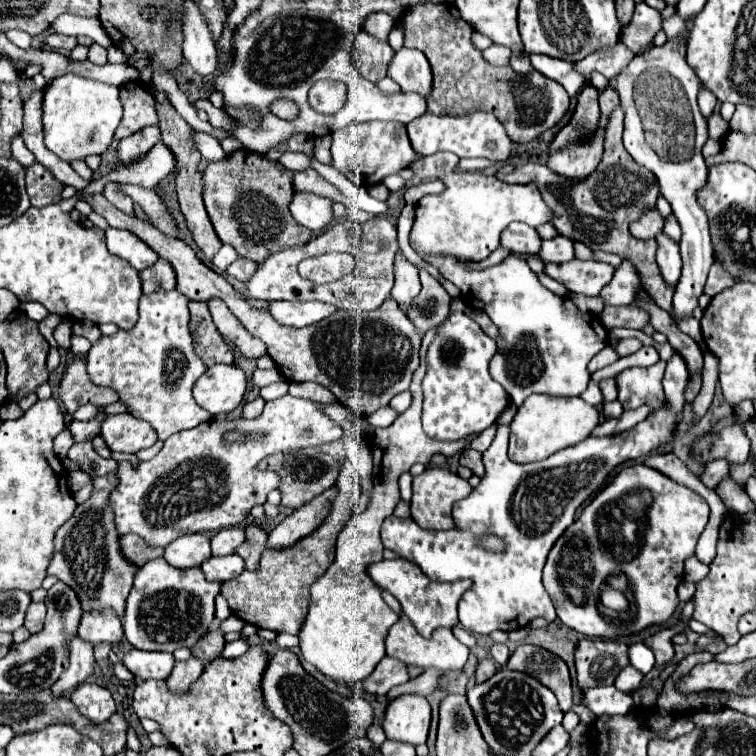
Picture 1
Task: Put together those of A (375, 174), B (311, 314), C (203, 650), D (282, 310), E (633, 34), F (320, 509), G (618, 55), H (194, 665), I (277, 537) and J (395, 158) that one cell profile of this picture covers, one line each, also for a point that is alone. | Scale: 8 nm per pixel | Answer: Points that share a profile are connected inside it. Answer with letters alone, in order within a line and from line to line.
A J
B D
C
E
F I
G
H

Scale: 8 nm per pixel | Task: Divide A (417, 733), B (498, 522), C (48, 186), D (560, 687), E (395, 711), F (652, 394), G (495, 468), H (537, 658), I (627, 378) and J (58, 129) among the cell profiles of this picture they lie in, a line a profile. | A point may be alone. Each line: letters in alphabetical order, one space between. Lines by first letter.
A E
B G
C
D H
F I
J

